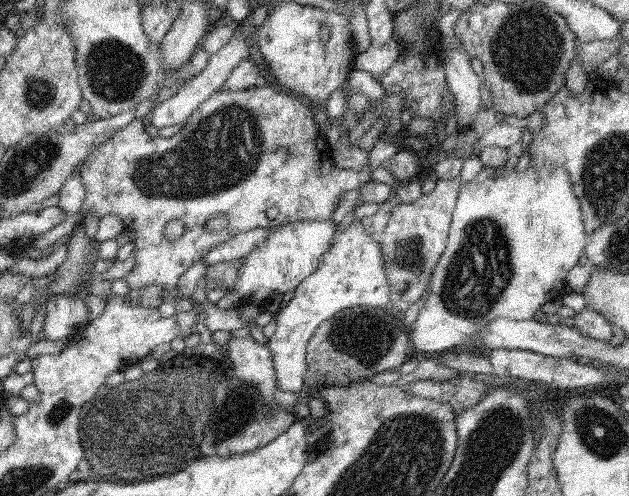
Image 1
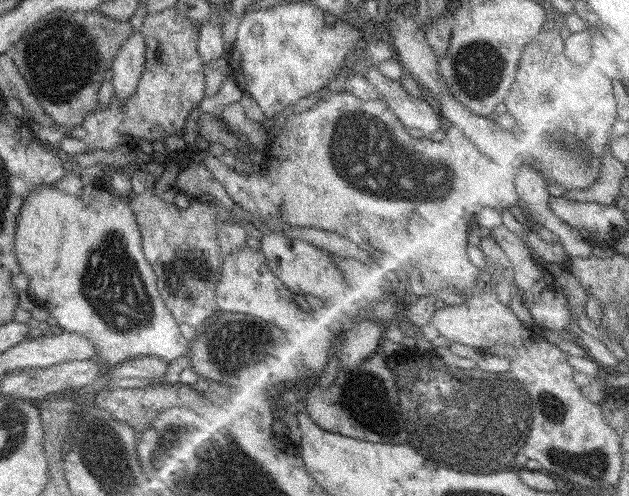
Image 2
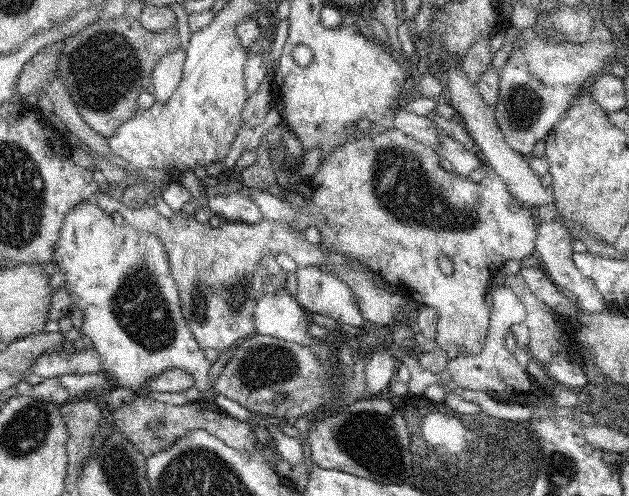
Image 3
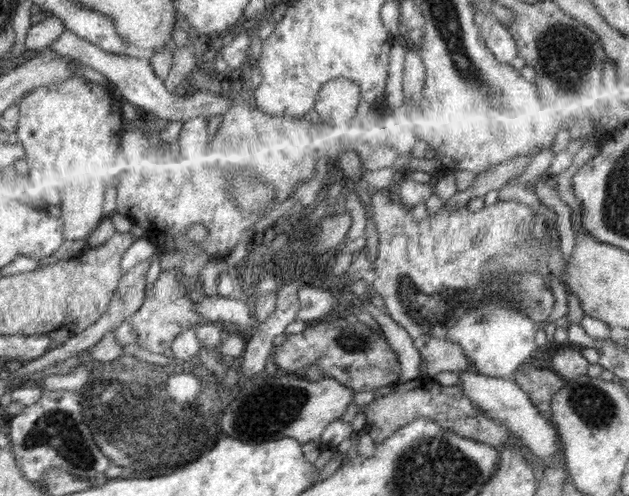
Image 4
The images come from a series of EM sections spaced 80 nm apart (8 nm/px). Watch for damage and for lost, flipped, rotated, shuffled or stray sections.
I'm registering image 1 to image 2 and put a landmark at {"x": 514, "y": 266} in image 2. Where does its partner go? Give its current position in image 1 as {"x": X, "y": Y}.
{"x": 88, "y": 277}

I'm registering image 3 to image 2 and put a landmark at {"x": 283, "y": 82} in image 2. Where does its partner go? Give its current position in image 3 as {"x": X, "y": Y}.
{"x": 321, "y": 107}

